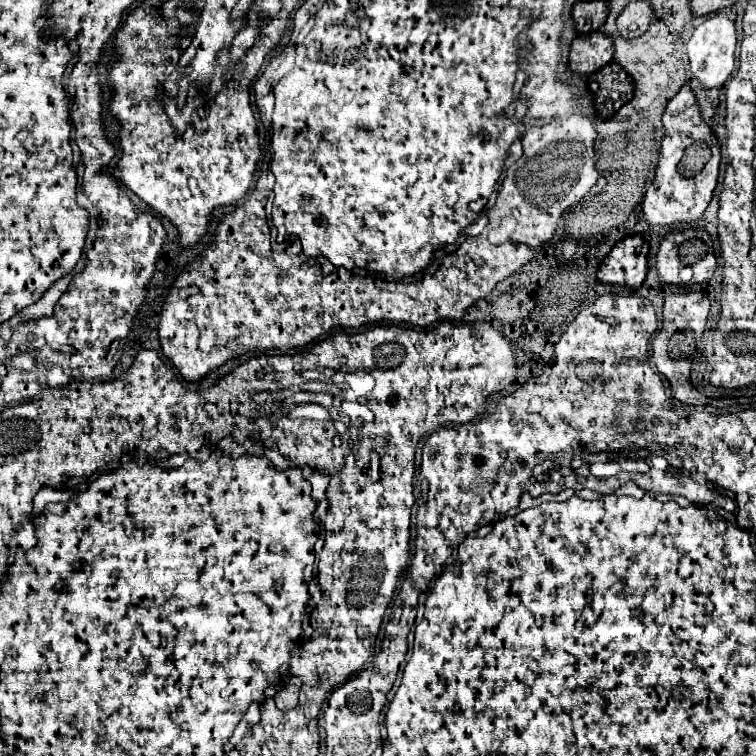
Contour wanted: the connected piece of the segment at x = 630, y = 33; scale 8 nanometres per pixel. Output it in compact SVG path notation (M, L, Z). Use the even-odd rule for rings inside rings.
M632 1L618 17L618 29L624 39L640 37L654 19L654 9L648 1Z

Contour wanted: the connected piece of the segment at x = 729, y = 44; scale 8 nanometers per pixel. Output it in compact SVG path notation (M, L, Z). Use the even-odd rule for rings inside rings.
M712 15L704 23L700 23L690 41L688 41L688 59L690 59L690 69L694 77L704 85L704 87L720 87L726 83L726 79L734 71L734 49L736 49L736 27L734 23L724 17L724 15Z

